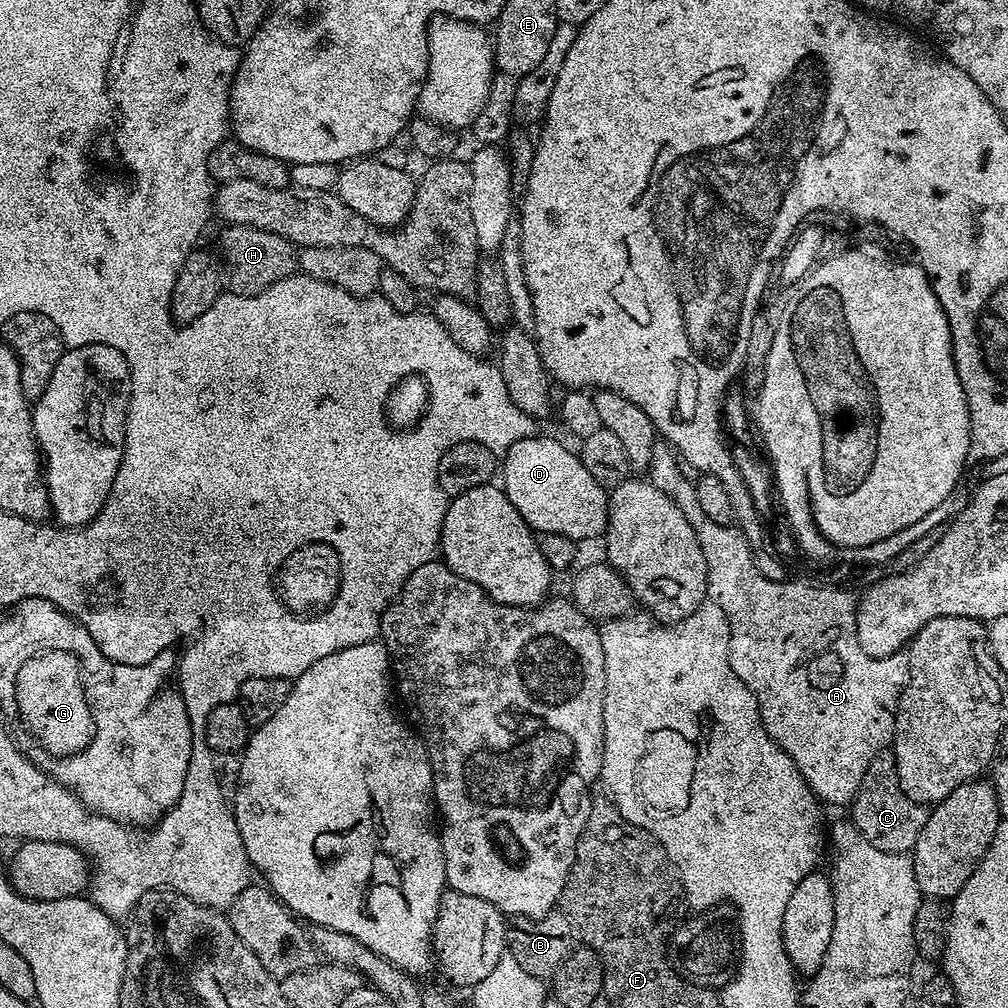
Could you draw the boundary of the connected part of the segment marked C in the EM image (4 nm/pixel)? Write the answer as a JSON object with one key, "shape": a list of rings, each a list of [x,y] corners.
{"shape":[[[885,750],[876,755],[870,764],[870,770],[862,778],[862,786],[850,805],[850,819],[858,831],[865,836],[878,850],[887,852],[911,853],[918,842],[918,834],[922,834],[922,826],[926,826],[929,809],[925,805],[914,802],[902,790],[896,758],[891,751]]]}

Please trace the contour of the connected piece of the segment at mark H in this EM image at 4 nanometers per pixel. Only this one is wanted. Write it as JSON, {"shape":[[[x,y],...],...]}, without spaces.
{"shape":[[[234,224],[223,229],[220,236],[220,248],[224,251],[222,264],[226,269],[226,280],[232,283],[231,295],[257,296],[262,294],[274,282],[293,275],[298,268],[297,249],[286,238],[270,230],[258,230],[250,226]]]}

